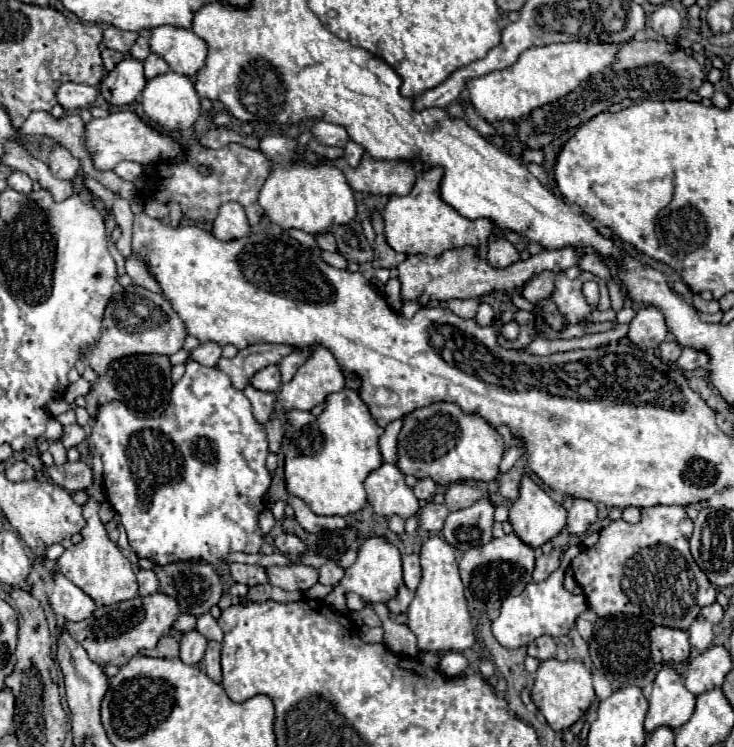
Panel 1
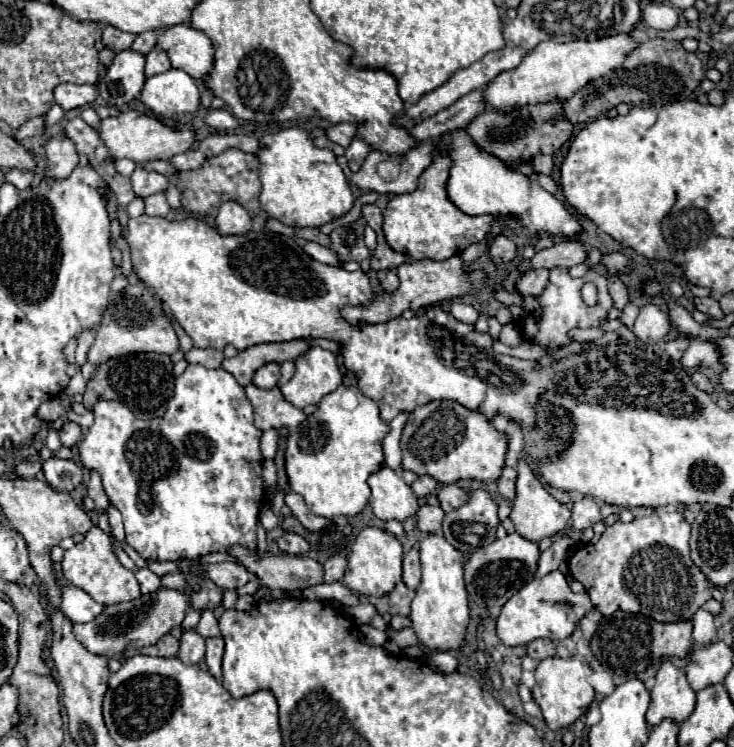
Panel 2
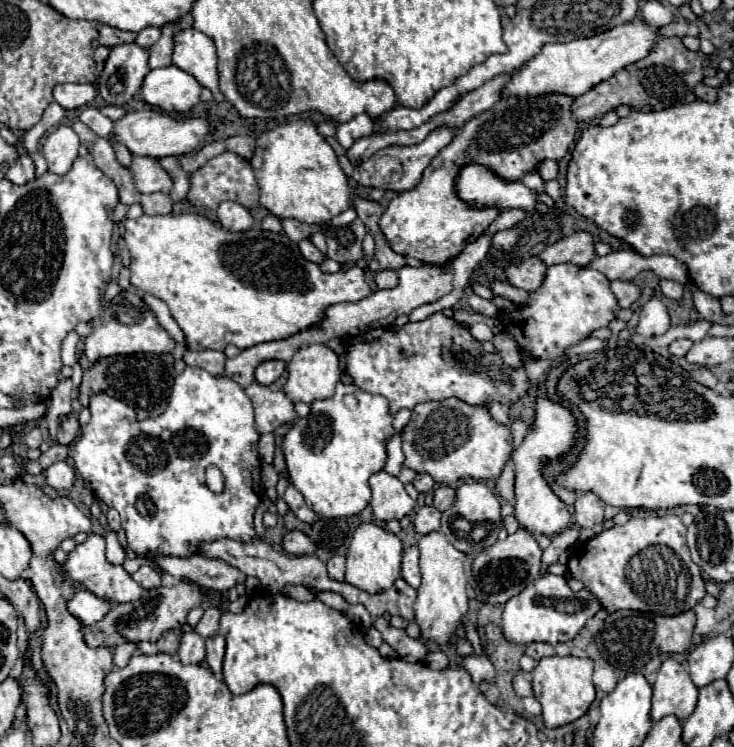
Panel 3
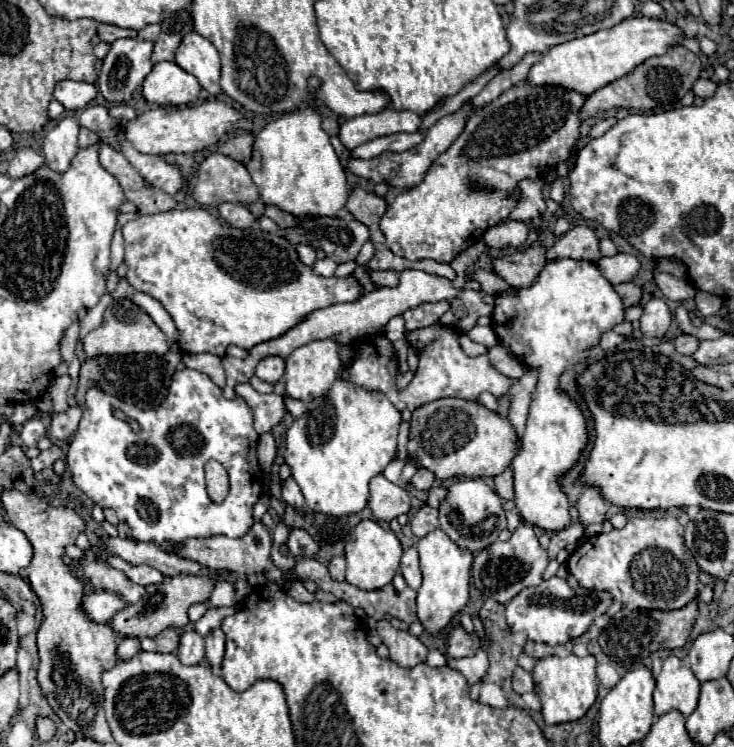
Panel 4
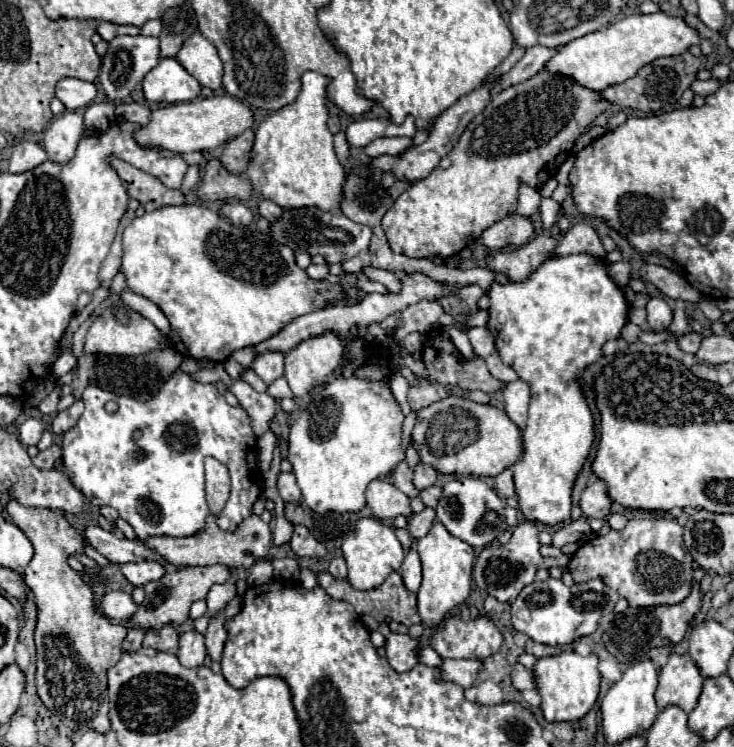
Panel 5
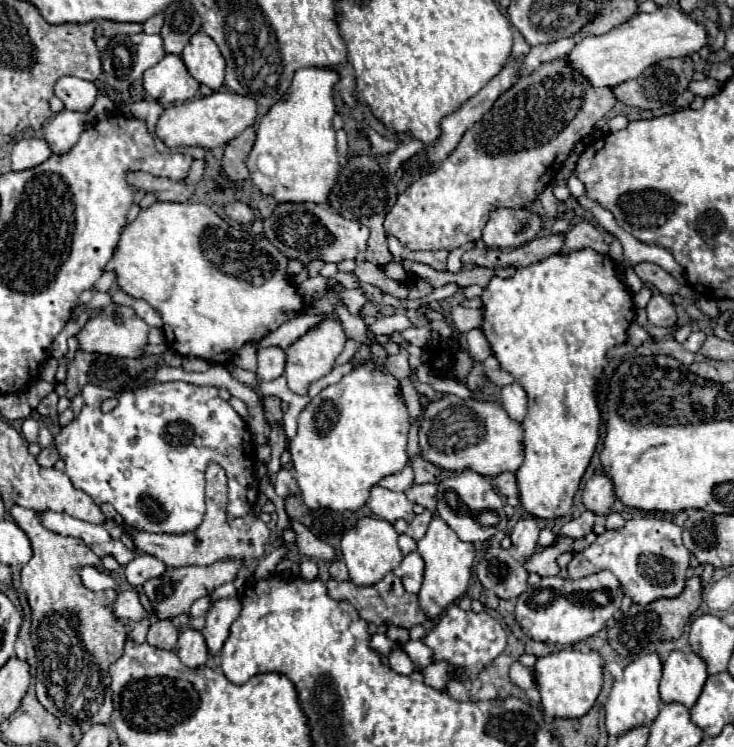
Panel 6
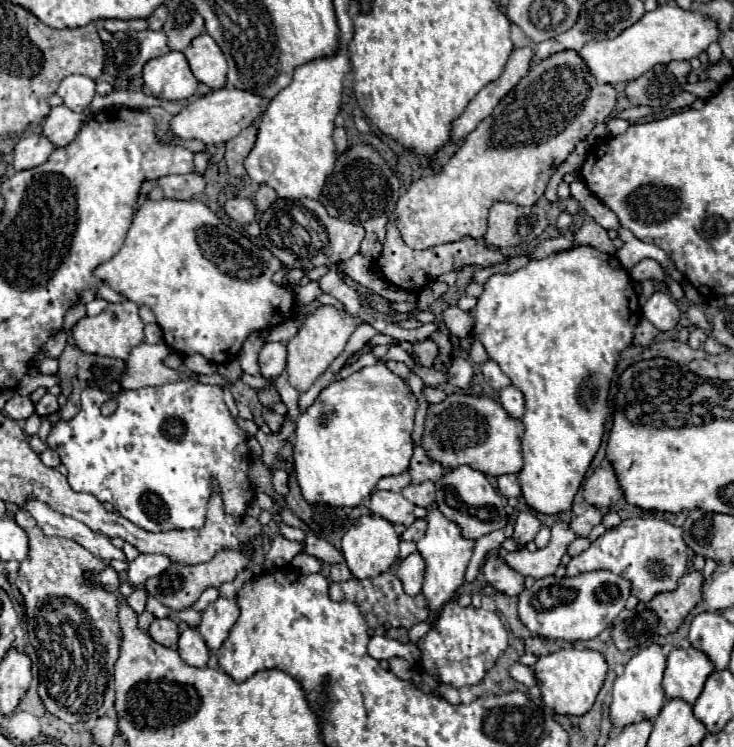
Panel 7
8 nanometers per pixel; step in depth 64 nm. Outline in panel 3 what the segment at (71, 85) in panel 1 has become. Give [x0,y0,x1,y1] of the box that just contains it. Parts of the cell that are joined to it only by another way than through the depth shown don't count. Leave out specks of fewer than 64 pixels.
[54,84,96,110]

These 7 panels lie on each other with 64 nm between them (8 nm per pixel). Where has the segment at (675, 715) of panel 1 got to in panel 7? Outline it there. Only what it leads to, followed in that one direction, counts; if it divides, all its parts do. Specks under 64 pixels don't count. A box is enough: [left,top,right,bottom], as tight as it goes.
[662,650,712,706]

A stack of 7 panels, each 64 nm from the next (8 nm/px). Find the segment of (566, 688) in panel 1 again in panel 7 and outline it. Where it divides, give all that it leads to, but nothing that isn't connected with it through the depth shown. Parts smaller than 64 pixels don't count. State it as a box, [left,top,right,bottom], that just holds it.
[534,648,608,716]

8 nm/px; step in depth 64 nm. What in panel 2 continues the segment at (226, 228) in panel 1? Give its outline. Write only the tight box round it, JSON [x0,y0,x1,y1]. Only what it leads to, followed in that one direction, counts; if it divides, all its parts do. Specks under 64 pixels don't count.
[216,202,252,236]

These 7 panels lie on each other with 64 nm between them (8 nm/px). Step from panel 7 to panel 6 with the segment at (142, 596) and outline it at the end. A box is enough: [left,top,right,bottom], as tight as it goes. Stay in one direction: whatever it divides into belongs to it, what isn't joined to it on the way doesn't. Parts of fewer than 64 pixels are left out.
[110,590,144,622]

